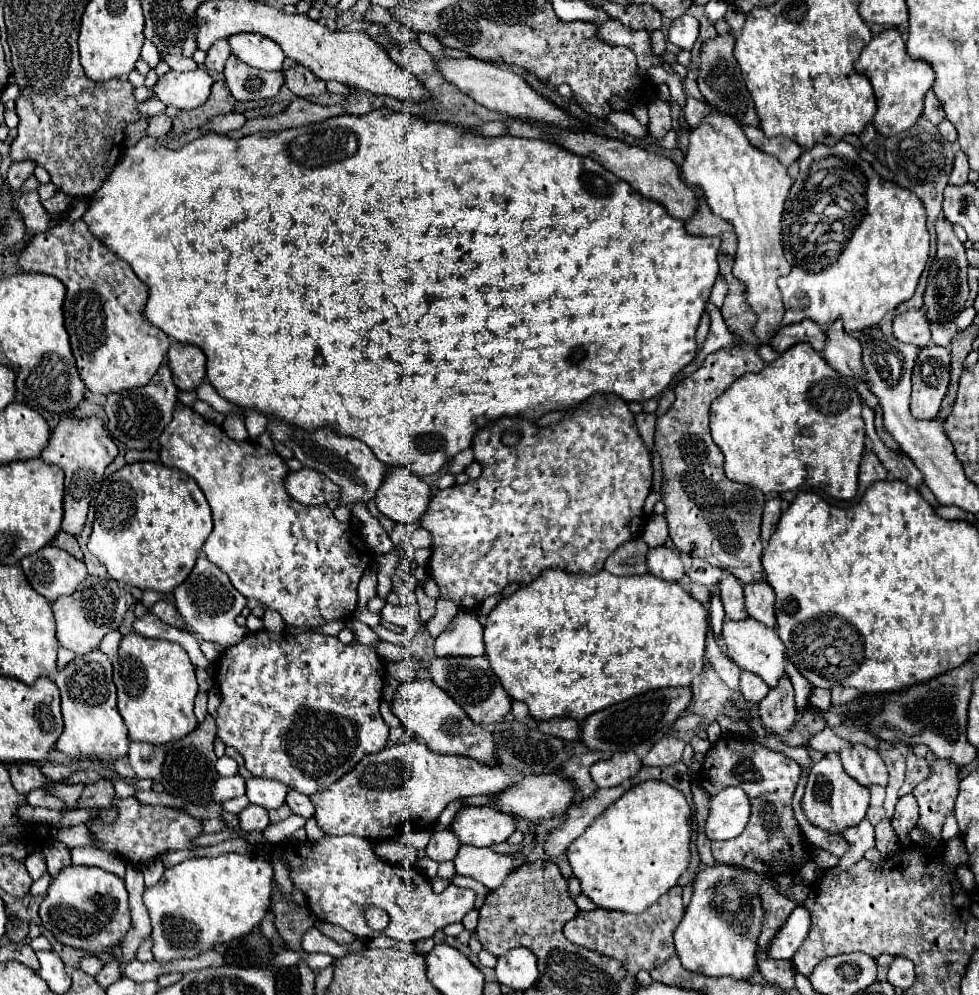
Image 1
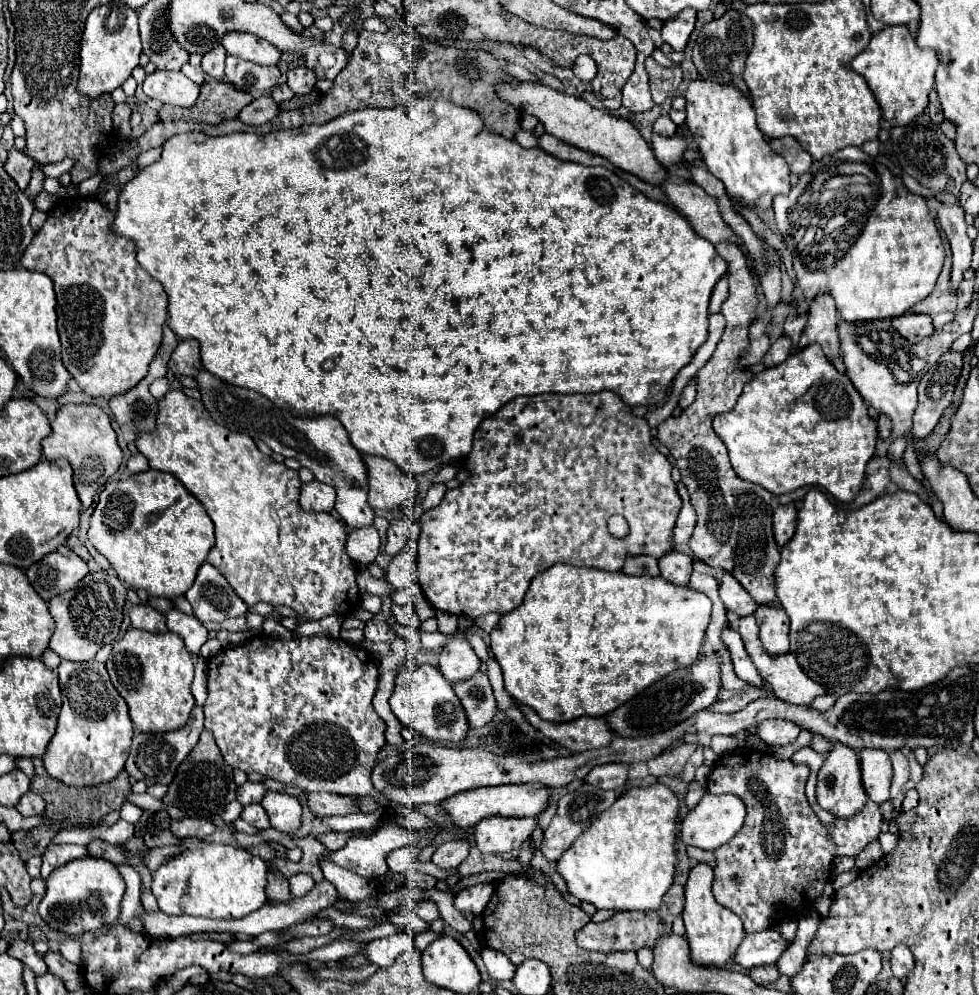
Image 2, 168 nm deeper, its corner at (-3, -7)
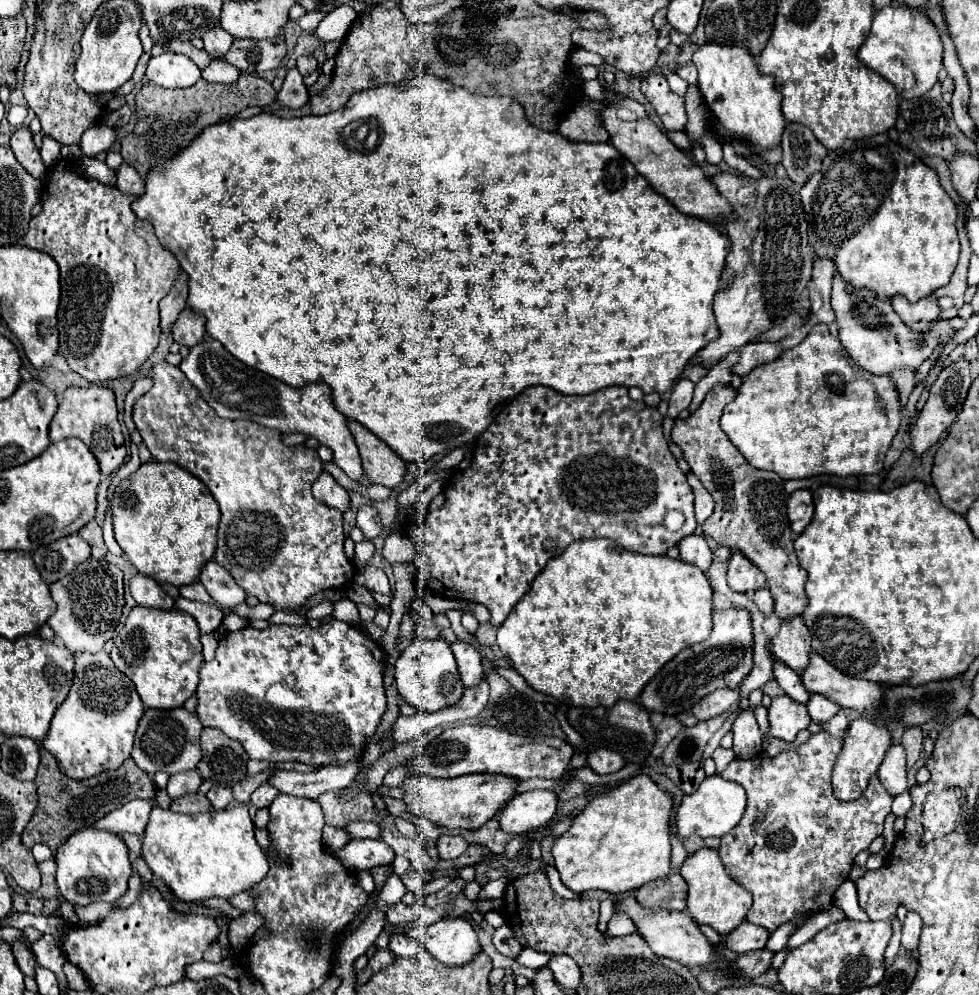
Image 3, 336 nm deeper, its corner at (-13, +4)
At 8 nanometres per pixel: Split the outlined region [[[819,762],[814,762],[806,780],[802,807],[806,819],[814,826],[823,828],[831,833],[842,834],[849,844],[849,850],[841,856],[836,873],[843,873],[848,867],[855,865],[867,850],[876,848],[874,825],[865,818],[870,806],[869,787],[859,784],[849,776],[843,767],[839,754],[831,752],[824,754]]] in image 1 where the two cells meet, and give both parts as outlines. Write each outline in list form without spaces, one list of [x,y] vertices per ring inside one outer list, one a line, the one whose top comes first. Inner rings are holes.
[[[824,754],[819,762],[814,762],[806,780],[802,807],[806,819],[814,826],[831,833],[841,834],[846,828],[858,826],[865,818],[870,806],[869,787],[859,784],[849,776],[843,767],[839,754]]]
[[[867,818],[858,826],[846,828],[841,834],[847,840],[849,850],[841,856],[834,869],[836,873],[843,873],[848,867],[859,862],[867,850],[876,848],[875,828]]]

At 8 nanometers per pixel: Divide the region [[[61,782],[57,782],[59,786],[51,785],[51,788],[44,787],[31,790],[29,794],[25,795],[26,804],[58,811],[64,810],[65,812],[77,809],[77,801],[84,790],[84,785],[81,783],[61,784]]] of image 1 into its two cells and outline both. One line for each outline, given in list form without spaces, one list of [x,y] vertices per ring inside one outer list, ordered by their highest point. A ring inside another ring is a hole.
[[[58,781],[59,786],[53,786],[51,785],[51,788],[45,788],[44,790],[46,792],[49,792],[49,794],[56,796],[58,800],[61,800],[63,802],[64,807],[63,810],[65,812],[69,812],[70,810],[77,809],[77,801],[79,800],[79,797],[81,796],[84,785],[83,784],[61,784],[62,781]]]
[[[35,788],[29,792],[29,794],[25,795],[26,804],[33,806],[33,807],[43,807],[43,808],[50,808],[52,810],[62,810],[64,804],[61,800],[58,800],[56,796],[49,794],[46,792],[44,788]]]

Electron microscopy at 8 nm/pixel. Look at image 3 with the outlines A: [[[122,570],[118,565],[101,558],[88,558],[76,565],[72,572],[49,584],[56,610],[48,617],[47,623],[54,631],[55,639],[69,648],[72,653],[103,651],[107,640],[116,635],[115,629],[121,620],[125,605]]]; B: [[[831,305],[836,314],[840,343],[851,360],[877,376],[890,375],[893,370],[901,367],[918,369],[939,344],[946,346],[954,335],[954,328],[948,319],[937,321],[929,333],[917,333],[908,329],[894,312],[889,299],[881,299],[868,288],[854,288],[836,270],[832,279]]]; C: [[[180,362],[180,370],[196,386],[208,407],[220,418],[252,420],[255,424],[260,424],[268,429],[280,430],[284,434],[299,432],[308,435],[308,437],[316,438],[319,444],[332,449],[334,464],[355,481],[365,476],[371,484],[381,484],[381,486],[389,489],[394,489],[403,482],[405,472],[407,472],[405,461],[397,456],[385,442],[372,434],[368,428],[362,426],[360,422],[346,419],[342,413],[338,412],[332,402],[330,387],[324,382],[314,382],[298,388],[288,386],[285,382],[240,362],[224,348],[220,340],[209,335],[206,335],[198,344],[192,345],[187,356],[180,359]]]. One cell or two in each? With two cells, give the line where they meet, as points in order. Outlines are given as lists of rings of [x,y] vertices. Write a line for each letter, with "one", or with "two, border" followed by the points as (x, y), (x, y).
A: one
B: one
C: two, border (347, 419), (347, 430), (351, 434), (357, 448), (363, 475)

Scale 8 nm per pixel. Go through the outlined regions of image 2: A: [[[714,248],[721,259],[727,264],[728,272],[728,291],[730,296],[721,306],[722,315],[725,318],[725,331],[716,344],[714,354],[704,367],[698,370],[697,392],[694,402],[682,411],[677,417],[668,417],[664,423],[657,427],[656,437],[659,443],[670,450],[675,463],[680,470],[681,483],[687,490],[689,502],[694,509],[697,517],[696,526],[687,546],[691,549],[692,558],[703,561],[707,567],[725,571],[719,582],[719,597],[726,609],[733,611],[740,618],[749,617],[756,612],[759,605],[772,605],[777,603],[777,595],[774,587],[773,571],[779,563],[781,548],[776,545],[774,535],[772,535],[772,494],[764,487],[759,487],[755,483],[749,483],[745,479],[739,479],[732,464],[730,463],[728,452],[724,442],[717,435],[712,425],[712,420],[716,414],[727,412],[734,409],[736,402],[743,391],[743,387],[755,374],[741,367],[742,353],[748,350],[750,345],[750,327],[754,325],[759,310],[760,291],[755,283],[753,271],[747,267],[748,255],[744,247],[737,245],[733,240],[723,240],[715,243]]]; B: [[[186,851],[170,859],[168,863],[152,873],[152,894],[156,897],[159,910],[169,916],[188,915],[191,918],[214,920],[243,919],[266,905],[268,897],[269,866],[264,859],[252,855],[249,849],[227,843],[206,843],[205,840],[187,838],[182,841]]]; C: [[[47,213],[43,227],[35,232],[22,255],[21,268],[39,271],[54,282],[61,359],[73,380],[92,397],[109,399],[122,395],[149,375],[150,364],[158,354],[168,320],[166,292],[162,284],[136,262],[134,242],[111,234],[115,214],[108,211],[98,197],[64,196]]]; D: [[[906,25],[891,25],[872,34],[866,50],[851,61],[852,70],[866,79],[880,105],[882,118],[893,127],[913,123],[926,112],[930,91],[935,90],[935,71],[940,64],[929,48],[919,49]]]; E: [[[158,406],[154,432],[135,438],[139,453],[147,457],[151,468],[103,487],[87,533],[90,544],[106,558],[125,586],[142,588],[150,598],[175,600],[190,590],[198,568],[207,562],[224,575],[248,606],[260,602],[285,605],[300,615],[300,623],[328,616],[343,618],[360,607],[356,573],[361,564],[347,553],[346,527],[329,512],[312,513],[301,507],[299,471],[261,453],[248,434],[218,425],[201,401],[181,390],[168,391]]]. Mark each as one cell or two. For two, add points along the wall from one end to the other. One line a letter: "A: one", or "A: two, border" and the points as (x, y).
A: two, border (725, 572), (728, 572), (757, 604)
B: one
C: one
D: one
E: two, border (151, 468), (173, 474), (201, 504), (213, 522), (214, 543), (207, 552), (207, 561)

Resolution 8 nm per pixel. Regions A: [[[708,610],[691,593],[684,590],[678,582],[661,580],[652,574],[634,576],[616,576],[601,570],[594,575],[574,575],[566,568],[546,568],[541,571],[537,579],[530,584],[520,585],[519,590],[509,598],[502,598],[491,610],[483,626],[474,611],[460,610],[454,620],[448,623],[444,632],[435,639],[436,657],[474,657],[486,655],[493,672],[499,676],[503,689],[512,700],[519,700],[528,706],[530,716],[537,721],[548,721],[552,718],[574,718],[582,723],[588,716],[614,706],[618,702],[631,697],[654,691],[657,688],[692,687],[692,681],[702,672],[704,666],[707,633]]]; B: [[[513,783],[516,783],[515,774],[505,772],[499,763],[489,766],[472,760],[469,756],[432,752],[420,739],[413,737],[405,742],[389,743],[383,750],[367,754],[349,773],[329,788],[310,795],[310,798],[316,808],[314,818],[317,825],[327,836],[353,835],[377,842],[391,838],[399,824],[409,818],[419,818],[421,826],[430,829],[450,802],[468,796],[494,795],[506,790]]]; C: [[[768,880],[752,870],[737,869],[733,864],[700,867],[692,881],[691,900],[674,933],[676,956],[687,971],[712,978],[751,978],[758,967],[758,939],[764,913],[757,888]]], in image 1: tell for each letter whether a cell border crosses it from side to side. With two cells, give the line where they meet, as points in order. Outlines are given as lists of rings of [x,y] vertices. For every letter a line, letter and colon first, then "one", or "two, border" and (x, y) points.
A: two, border (484, 626), (483, 642), (485, 654)
B: one
C: one

